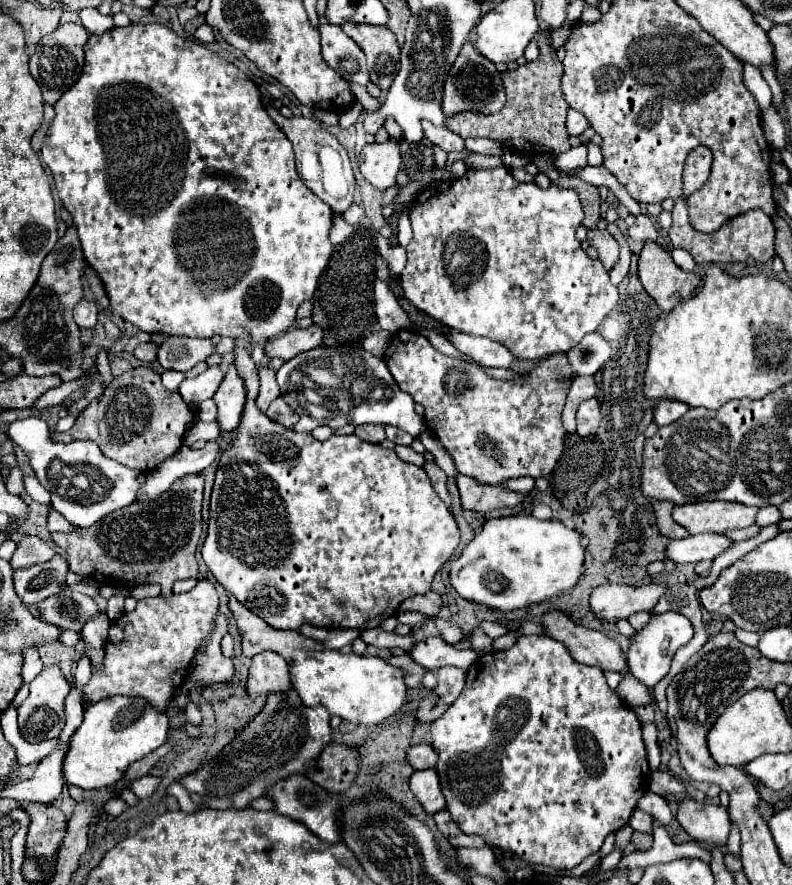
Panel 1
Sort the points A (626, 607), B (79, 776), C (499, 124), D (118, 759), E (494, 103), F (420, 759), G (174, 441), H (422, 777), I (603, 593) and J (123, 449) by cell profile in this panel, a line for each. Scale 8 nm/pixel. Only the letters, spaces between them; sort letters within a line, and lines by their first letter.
A I
B D
C
E
F
G J
H

